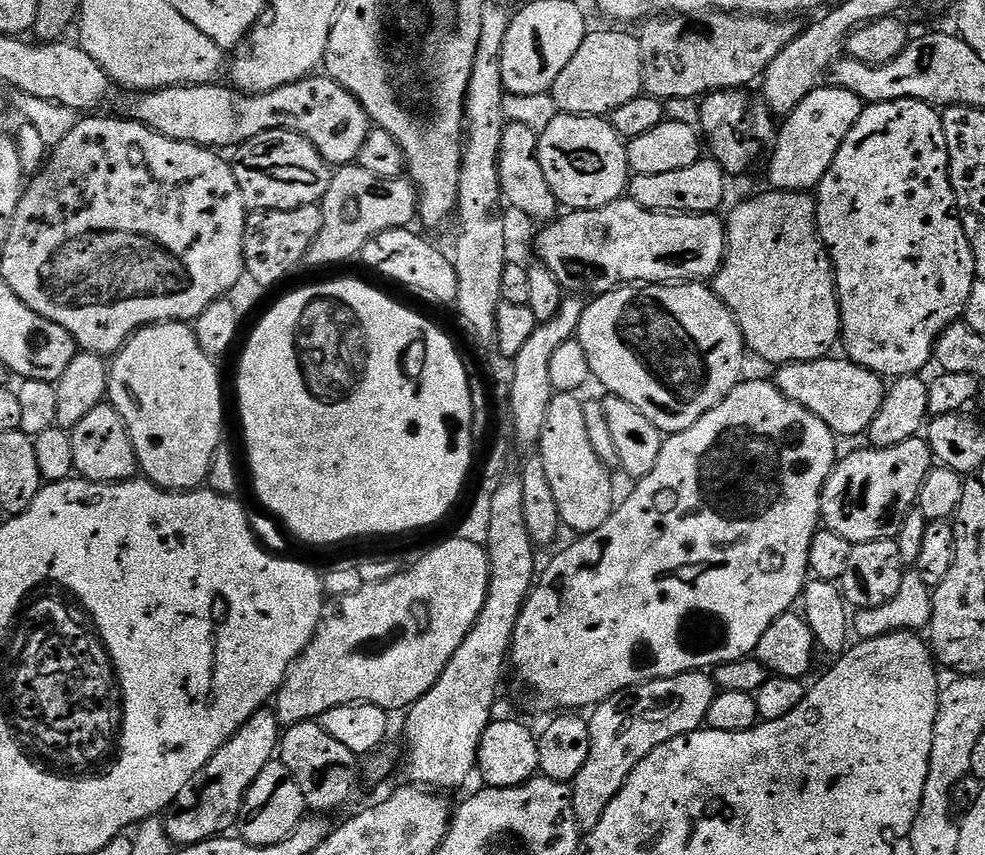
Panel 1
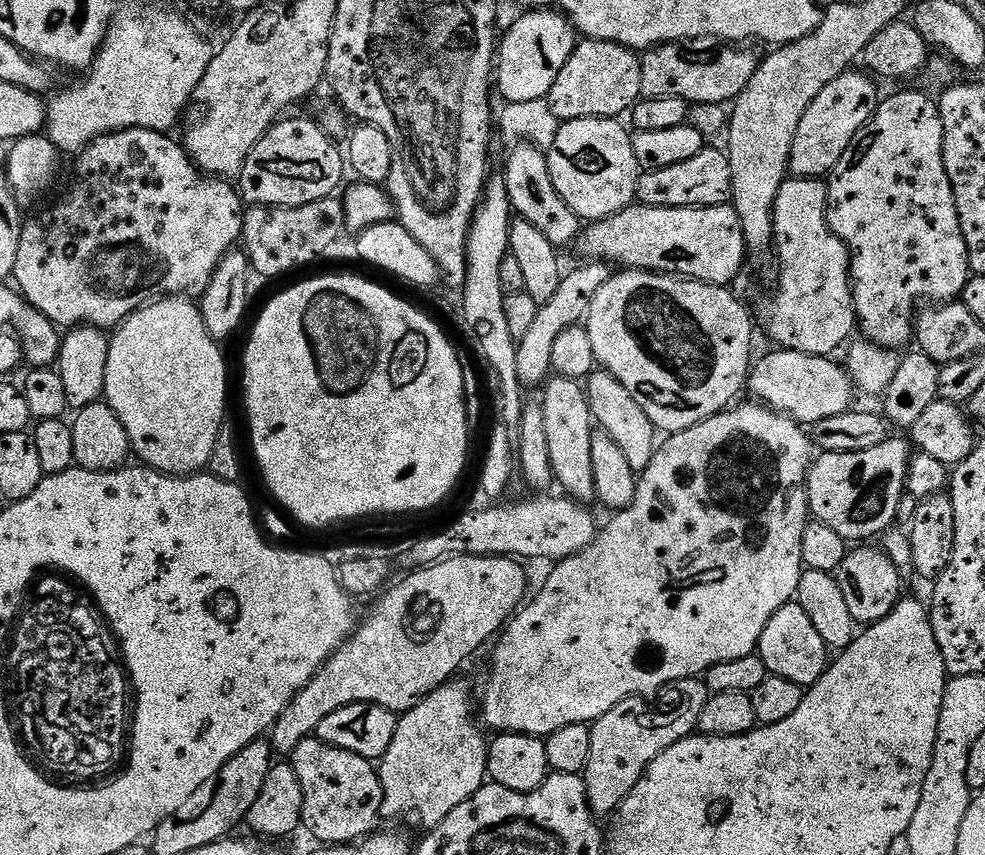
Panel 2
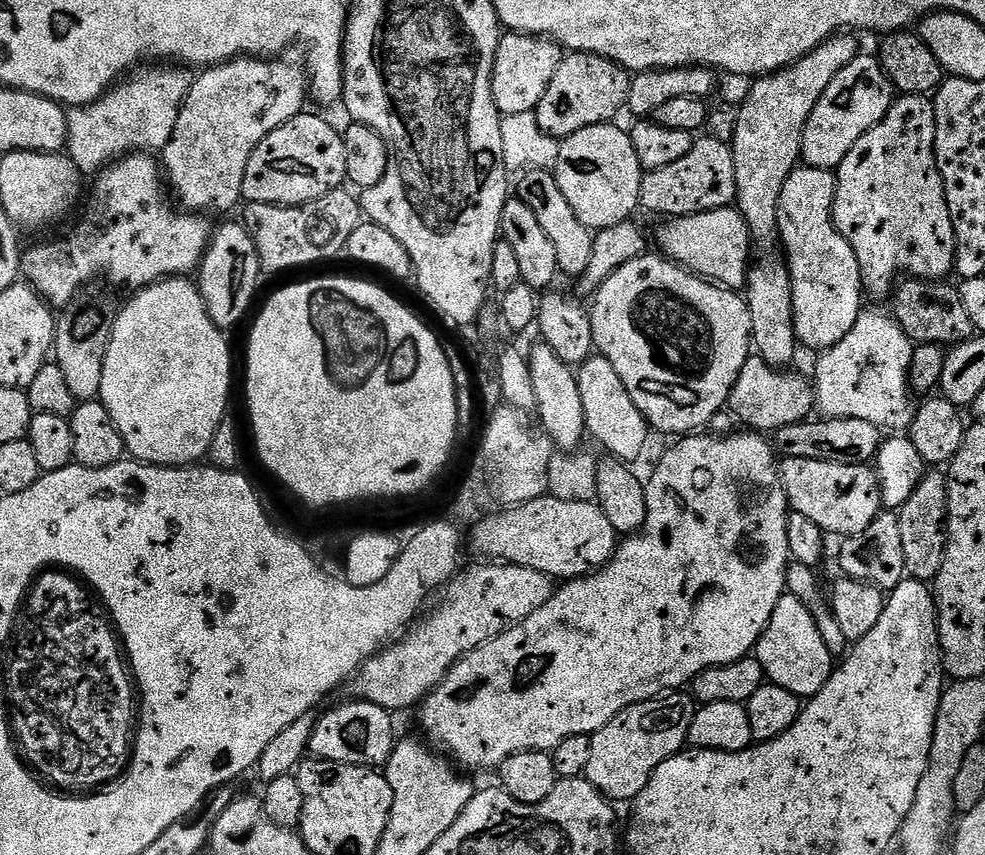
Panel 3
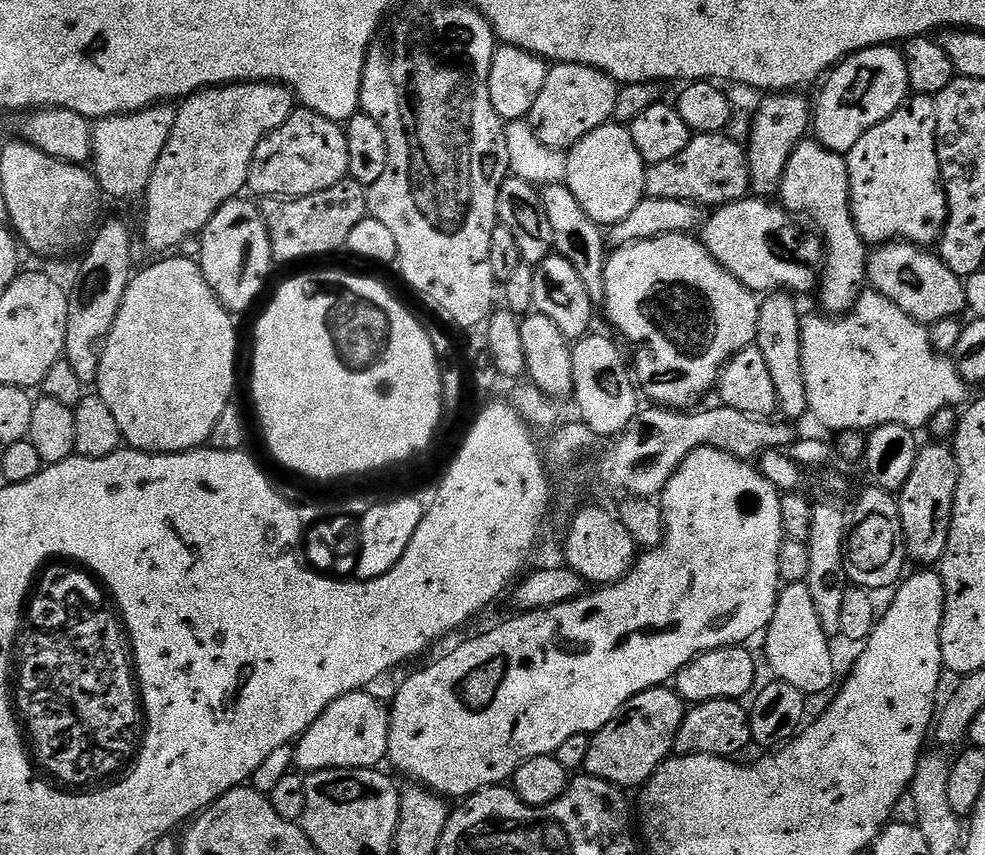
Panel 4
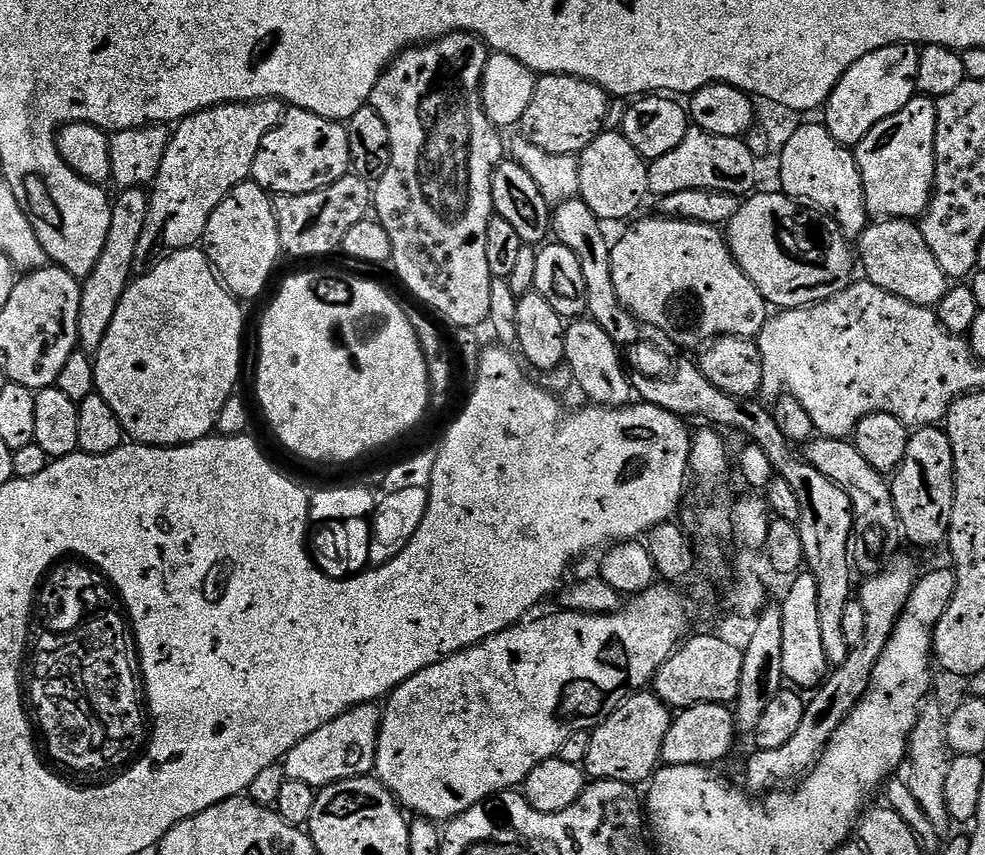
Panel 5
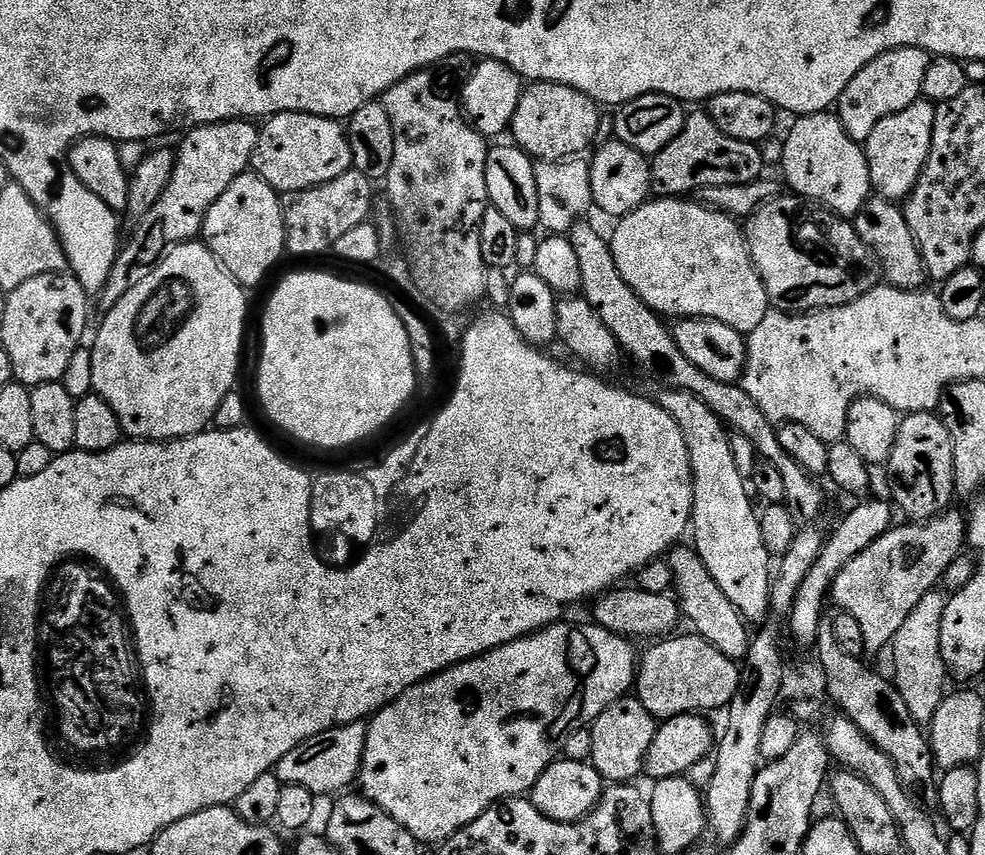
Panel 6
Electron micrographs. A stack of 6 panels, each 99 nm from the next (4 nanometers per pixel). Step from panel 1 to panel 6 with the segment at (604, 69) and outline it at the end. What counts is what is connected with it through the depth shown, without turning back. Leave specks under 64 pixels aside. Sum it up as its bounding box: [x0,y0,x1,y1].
[510,82,601,161]

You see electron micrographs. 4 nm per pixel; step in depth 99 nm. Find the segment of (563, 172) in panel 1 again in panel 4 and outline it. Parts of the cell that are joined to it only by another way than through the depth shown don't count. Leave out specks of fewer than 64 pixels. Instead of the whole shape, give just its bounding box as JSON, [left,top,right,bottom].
[567,122,646,226]

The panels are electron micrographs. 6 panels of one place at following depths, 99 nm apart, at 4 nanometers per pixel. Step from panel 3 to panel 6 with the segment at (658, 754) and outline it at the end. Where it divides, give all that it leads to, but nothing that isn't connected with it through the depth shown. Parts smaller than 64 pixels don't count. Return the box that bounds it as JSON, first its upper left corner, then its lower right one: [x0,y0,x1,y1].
[590,695,658,785]

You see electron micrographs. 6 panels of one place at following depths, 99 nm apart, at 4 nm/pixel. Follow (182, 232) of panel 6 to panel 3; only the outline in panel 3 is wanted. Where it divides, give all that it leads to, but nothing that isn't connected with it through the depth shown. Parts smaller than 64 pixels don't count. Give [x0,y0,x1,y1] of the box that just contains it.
[162,58,310,214]

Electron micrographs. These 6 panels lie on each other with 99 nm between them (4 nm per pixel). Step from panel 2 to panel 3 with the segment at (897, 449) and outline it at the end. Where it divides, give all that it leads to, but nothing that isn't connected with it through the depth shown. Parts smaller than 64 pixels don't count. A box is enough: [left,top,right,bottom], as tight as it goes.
[780,457,882,538]

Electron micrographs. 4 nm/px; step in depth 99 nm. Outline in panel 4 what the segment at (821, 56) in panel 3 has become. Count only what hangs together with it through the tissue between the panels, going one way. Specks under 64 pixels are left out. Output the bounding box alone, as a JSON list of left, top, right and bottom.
[746,90,814,422]

